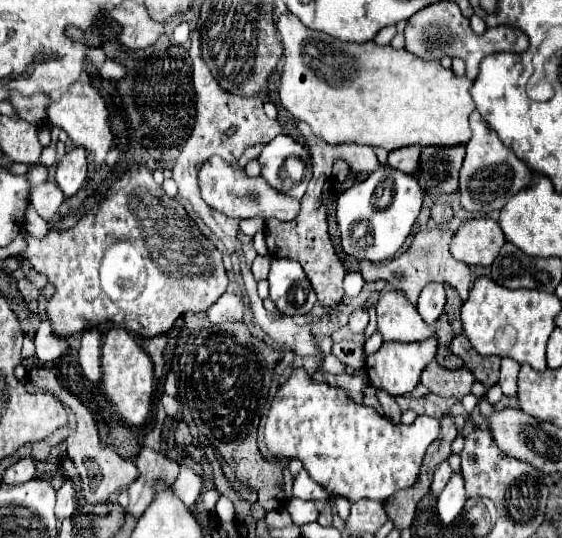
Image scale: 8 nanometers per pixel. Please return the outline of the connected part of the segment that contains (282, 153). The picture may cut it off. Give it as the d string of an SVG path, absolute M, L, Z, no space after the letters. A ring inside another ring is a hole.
M278 135L276 139L272 139L268 145L264 145L262 153L260 153L260 165L262 165L262 177L278 191L286 193L286 195L294 195L296 199L302 199L302 195L306 193L306 185L312 179L312 159L310 159L310 151L306 151L298 141L294 141L290 135ZM288 157L298 157L306 163L308 171L304 173L304 179L298 183L286 183L284 175L282 175L282 165Z

